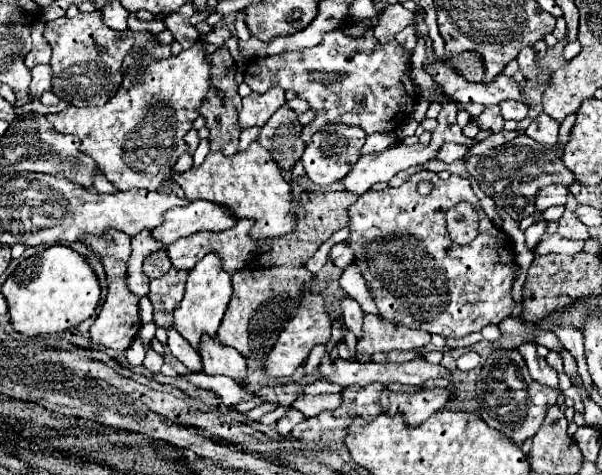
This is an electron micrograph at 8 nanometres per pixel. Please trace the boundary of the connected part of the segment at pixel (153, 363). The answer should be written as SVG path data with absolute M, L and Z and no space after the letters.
M150 349L148 353L146 353L146 359L144 359L144 367L150 371L150 373L160 373L160 367L162 367L162 357L154 351L154 349Z

